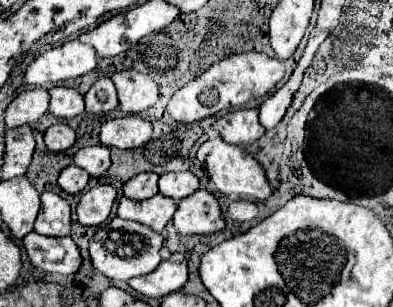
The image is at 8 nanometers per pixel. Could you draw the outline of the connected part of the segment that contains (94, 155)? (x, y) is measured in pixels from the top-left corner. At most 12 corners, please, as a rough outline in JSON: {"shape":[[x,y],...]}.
{"shape":[[106,146],[80,148],[74,164],[92,178],[110,168]]}

